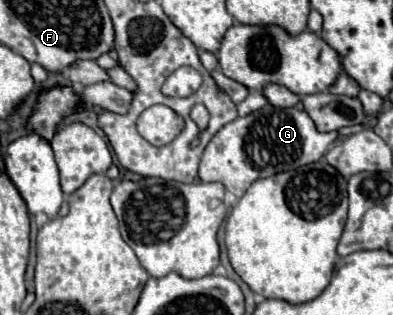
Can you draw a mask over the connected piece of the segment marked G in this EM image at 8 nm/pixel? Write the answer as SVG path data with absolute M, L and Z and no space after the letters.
M268 104L258 112L228 122L214 134L202 154L198 178L202 182L222 182L228 192L232 192L236 198L242 198L246 188L258 178L270 178L272 174L318 162L330 144L336 142L336 138L338 132L320 134L314 130L314 122L306 112Z

